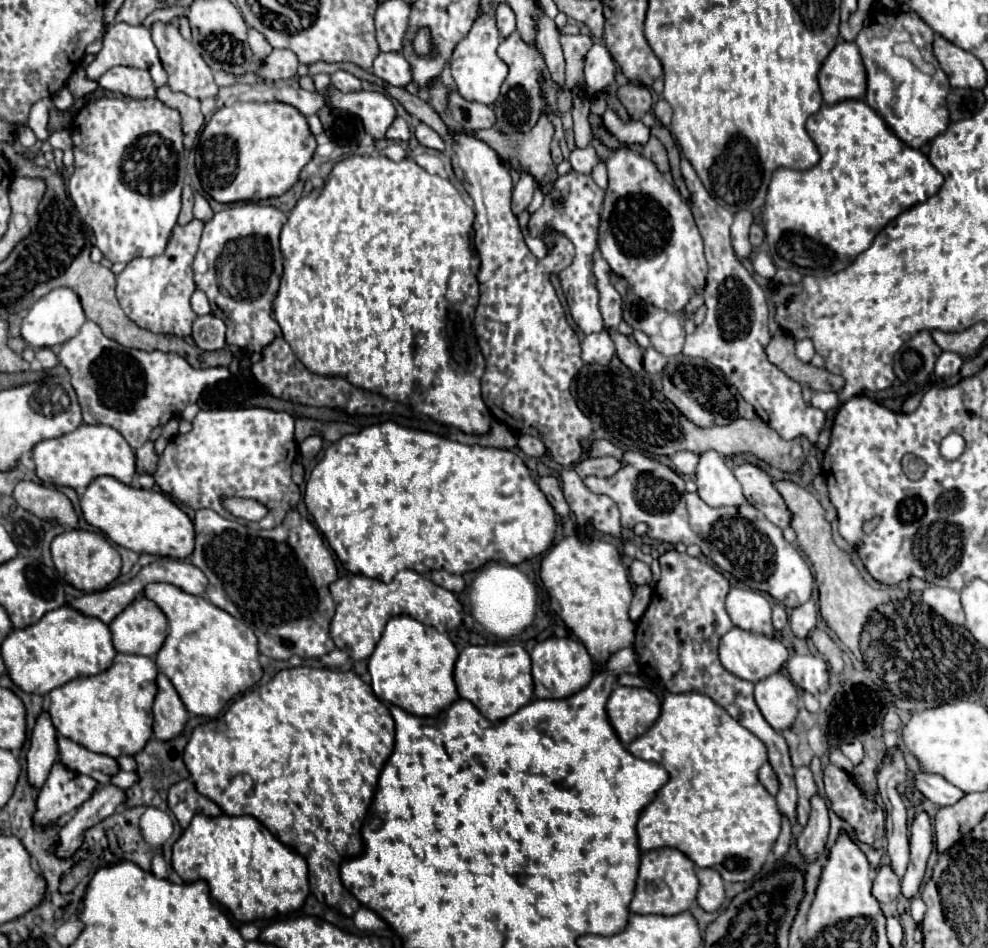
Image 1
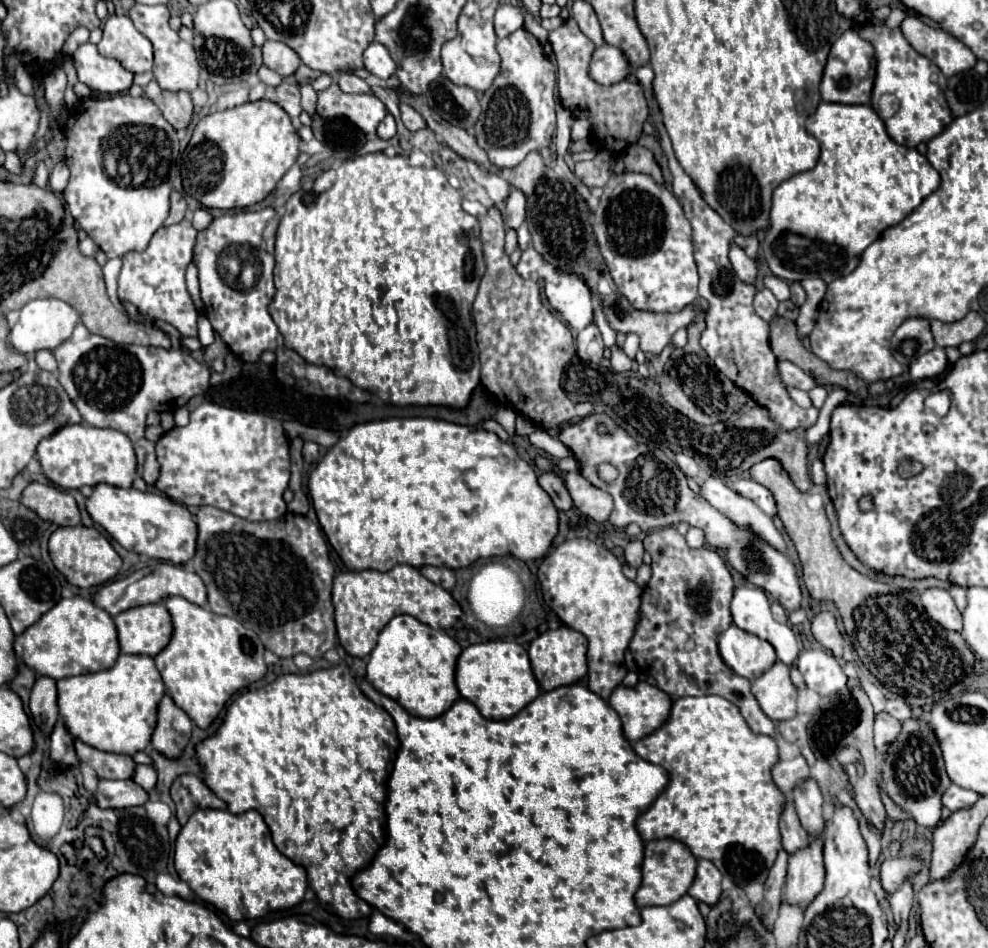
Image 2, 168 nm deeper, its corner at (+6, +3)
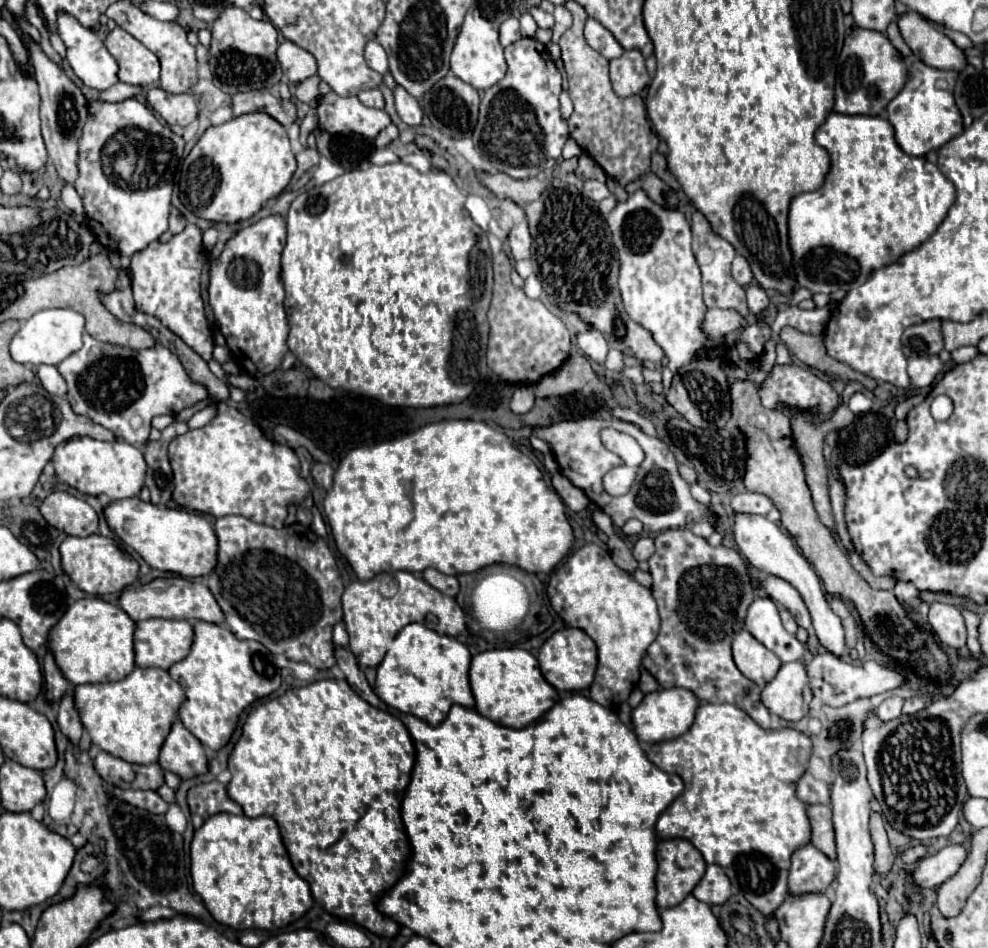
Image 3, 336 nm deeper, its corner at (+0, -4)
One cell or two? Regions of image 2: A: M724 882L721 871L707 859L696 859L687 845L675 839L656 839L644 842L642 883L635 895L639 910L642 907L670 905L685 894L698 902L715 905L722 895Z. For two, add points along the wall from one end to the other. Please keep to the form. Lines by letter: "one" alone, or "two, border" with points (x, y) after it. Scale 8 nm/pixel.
A: two, border (698, 859), (693, 880), (688, 886), (688, 893)

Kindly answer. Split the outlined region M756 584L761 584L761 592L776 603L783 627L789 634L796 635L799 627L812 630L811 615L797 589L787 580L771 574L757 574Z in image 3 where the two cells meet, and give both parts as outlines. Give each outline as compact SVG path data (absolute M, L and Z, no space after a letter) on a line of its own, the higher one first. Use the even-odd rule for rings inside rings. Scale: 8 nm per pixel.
M757 574L757 576L755 582L761 584L761 588L763 588L761 592L772 598L775 603L783 604L793 615L797 625L811 631L811 615L809 615L809 610L799 591L793 588L791 584L788 584L787 580L779 578L779 576L771 574Z
M776 603L776 606L781 618L781 623L783 623L785 630L787 630L787 632L789 632L791 635L796 635L800 626L797 625L797 622L795 622L791 612L789 612L789 610L787 610L787 608L785 608L785 606L783 606L781 603Z

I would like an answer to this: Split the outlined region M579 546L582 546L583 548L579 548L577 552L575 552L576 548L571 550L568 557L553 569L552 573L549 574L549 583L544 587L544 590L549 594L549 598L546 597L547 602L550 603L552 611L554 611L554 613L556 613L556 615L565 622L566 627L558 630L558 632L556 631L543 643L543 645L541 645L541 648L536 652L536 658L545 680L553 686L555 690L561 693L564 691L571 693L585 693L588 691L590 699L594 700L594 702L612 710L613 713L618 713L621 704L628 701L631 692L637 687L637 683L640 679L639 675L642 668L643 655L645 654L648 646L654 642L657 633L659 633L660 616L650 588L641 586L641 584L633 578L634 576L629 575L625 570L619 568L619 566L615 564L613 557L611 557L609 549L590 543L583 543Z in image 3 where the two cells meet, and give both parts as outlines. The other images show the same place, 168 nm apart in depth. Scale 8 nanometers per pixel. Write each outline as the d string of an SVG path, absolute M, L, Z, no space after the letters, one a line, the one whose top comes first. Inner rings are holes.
M590 543L579 546L583 548L579 548L577 552L576 548L571 550L568 557L549 574L549 583L544 587L549 594L546 600L552 611L565 622L566 627L583 630L595 642L598 663L588 695L597 704L618 713L621 704L628 701L631 692L637 687L643 655L659 633L660 616L650 588L641 586L634 576L619 568L609 549Z
M565 627L556 631L541 645L536 652L536 658L547 683L561 693L585 693L594 682L598 663L597 647L592 638L579 628Z

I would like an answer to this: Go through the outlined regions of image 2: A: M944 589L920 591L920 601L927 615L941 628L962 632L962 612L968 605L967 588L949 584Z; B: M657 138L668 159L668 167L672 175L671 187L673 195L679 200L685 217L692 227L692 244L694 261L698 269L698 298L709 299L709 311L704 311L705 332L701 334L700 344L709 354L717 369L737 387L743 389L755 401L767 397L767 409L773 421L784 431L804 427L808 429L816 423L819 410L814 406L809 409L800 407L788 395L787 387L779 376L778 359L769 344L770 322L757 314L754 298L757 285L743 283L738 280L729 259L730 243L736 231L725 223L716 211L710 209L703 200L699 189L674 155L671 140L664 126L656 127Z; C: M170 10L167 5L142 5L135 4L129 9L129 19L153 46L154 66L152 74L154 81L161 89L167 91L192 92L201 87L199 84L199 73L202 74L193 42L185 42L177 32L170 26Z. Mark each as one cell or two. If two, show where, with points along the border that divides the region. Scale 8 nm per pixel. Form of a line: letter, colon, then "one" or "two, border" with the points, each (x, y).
A: two, border (947, 587), (954, 605), (961, 612)
B: one
C: one

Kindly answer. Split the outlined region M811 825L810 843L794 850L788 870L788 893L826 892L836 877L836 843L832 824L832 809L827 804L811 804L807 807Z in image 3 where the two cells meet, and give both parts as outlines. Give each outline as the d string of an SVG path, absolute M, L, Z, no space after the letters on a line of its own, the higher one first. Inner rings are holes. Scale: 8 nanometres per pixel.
M819 803L808 805L807 816L811 825L810 844L835 862L836 843L830 805Z
M807 843L794 850L788 870L788 893L826 892L836 877L836 863Z

